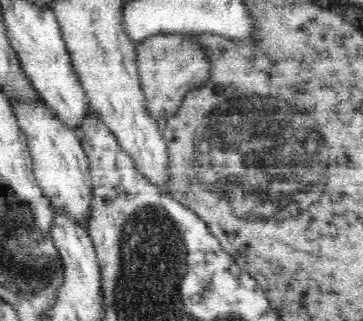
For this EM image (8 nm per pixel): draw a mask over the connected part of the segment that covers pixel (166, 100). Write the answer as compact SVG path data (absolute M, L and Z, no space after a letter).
M160 33L137 43L136 50L136 65L147 111L156 122L166 121L174 115L182 105L183 97L192 89L202 86L210 77L208 53L190 35Z

